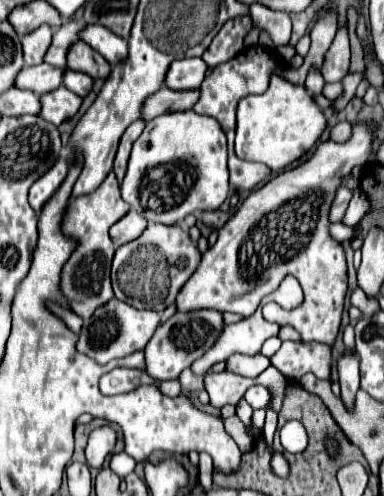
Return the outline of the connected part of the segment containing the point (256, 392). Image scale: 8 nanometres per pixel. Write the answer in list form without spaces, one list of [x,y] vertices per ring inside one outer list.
[[[250,386],[244,394],[244,400],[252,408],[266,408],[268,406],[268,392],[264,390],[264,386]]]

